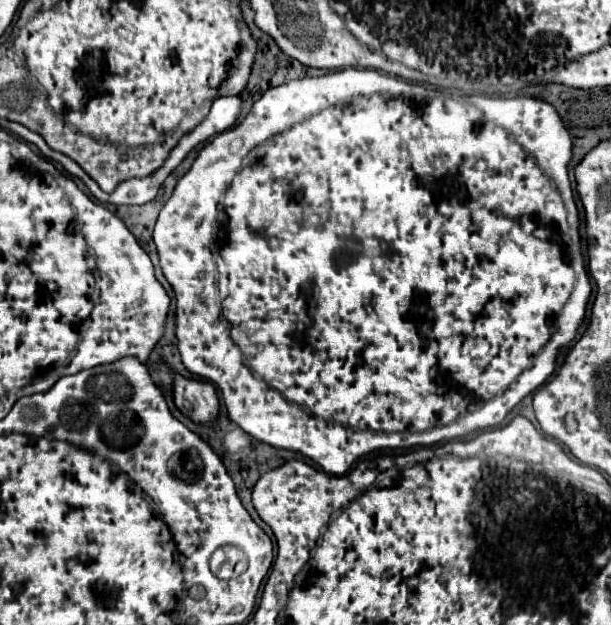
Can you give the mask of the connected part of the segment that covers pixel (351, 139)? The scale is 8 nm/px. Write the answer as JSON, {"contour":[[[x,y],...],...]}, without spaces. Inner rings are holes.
{"contour":[[[354,68],[331,71],[324,77],[291,80],[268,89],[252,105],[244,121],[238,127],[216,135],[200,151],[190,171],[178,179],[178,185],[162,207],[154,227],[154,243],[160,255],[160,265],[176,295],[178,349],[182,363],[192,375],[206,377],[220,389],[228,417],[246,433],[272,447],[298,451],[324,467],[326,473],[344,475],[356,459],[364,457],[362,453],[406,449],[416,445],[416,439],[410,437],[400,437],[400,443],[392,445],[392,437],[376,437],[380,431],[418,433],[424,429],[442,427],[442,431],[432,431],[432,437],[428,437],[428,445],[432,445],[442,439],[462,437],[476,429],[488,429],[488,425],[500,425],[514,405],[518,405],[552,375],[558,351],[574,339],[592,291],[582,261],[578,211],[568,181],[572,141],[552,105],[526,95],[511,98],[510,89],[494,87],[498,85],[480,85],[478,91],[462,89],[450,81],[430,75],[425,84],[416,84],[373,69]],[[221,200],[226,215],[228,241],[224,247],[220,247],[220,275],[217,279],[214,260],[217,256],[211,248]]]}

